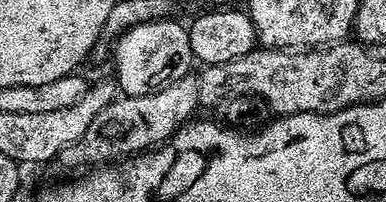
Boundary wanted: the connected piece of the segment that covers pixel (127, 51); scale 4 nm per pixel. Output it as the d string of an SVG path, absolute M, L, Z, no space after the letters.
M169 18L158 19L155 23L136 25L127 35L118 40L112 51L112 60L118 66L116 83L125 94L147 95L168 87L172 81L191 74L192 59L170 59L170 43L174 43L187 30L182 23L170 23Z

